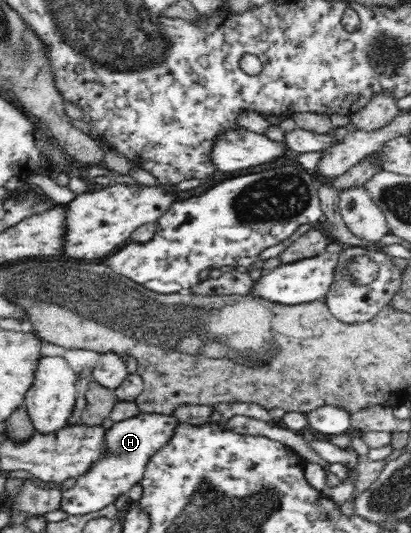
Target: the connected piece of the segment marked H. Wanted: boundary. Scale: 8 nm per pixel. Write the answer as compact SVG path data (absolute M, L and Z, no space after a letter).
M140 413L136 417L117 421L104 432L104 453L84 472L82 476L78 476L76 483L69 489L63 491L63 497L60 503L60 509L69 513L70 516L86 515L92 512L100 512L110 505L114 505L118 501L118 497L130 493L132 487L141 485L146 473L146 467L150 463L150 459L168 445L168 441L172 441L174 433L176 433L176 425L181 421L176 416L162 415L159 413Z

